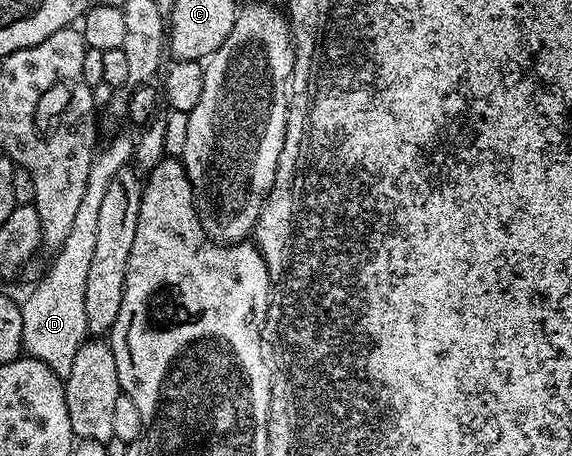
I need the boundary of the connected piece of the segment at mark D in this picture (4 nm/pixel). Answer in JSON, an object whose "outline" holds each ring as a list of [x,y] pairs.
{"outline":[[[118,137],[107,149],[97,150],[92,167],[88,171],[88,187],[84,187],[84,199],[80,199],[80,208],[76,211],[76,219],[72,222],[72,231],[68,233],[68,239],[62,244],[62,248],[53,254],[54,263],[50,270],[43,272],[37,278],[34,290],[27,295],[26,301],[21,302],[22,318],[24,319],[24,331],[22,332],[22,347],[29,356],[40,359],[52,367],[52,371],[65,379],[72,371],[72,363],[76,360],[76,351],[80,351],[83,341],[87,340],[88,315],[84,315],[84,287],[87,287],[88,267],[91,266],[92,257],[95,254],[96,226],[99,220],[100,203],[103,202],[104,193],[108,185],[120,170],[127,168],[134,152],[134,141],[131,138]]]}

